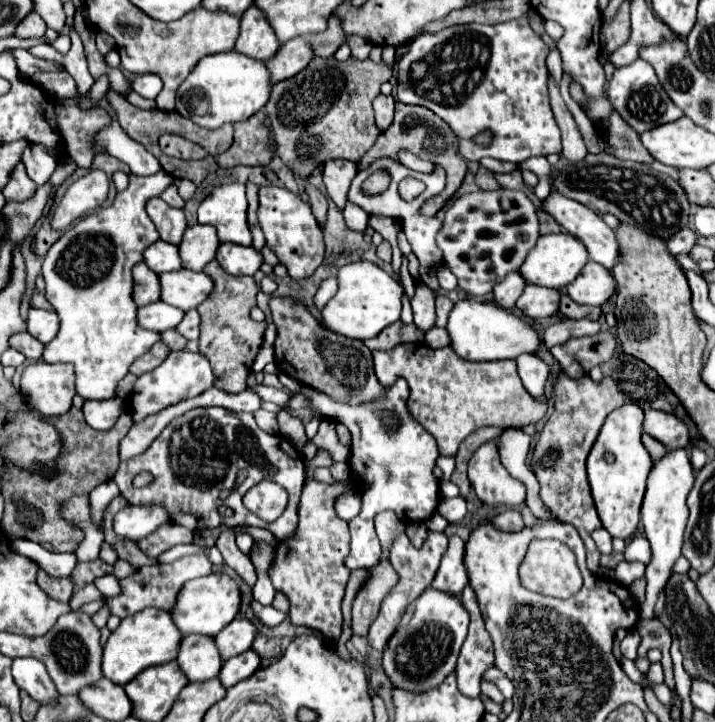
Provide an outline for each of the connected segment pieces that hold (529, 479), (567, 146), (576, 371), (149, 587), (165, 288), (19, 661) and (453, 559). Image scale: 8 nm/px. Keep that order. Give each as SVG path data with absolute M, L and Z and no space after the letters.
M508 428L502 432L500 436L500 458L504 462L504 466L508 468L508 472L518 478L524 480L526 488L528 488L528 498L526 504L530 506L532 514L536 518L544 518L544 520L556 520L552 516L552 512L542 504L542 500L538 498L538 480L532 474L530 466L528 466L528 450L530 450L530 436L522 430L522 428Z
M550 78L548 80L548 86L550 86L550 104L552 104L552 110L554 110L554 116L556 116L556 122L562 130L562 156L572 162L572 164L578 164L580 160L584 160L584 156L588 154L584 142L582 142L582 136L578 132L578 126L572 118L572 114L568 112L562 96L560 96L560 88L554 84L554 80Z
M602 330L594 336L572 338L566 344L552 346L550 352L560 362L562 370L568 372L568 376L580 378L588 374L592 366L608 362L616 350L616 344L616 336L608 330Z
M192 554L192 556L182 556L172 564L154 564L154 566L144 566L138 568L132 576L122 578L120 580L120 594L114 598L104 596L94 584L84 586L80 592L74 594L72 602L76 602L74 606L86 604L86 602L94 602L94 600L102 600L106 604L106 608L110 610L110 614L118 616L118 618L128 618L144 608L160 608L160 610L170 610L174 606L176 594L178 590L192 578L200 578L200 576L208 576L212 574L212 564L204 554Z
M184 268L160 274L160 286L160 300L184 312L202 304L206 296L212 292L212 280L204 272L192 272Z
M14 658L12 662L12 676L20 690L26 690L32 700L40 704L58 704L60 694L56 692L56 686L52 684L52 678L48 676L48 670L44 664L36 658Z
M450 536L448 552L444 554L436 578L432 580L432 588L440 592L448 592L450 596L460 596L464 586L468 584L466 570L464 570L464 542L458 536Z

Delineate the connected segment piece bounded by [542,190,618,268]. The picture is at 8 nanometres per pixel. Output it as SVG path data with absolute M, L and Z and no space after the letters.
M550 192L550 196L546 200L542 200L542 210L552 216L566 232L570 232L572 236L576 236L578 240L582 240L582 244L588 248L590 260L612 268L618 262L618 244L616 244L616 236L614 232L606 226L606 222L602 220L600 214L596 214L594 210L586 208L584 204L578 204L576 200L570 200L566 196L560 196L560 192Z

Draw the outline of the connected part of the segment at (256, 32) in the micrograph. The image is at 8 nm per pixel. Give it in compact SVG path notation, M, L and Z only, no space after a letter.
M250 6L240 18L240 36L234 50L266 62L276 54L278 46L274 30L268 26L264 14L256 6Z

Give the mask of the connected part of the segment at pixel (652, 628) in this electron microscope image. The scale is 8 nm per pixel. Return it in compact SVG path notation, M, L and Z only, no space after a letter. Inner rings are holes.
M638 620L636 630L640 634L640 645L638 647L638 657L645 656L647 648L658 648L662 650L662 668L664 668L664 684L676 694L676 682L674 682L673 664L670 660L670 632L668 628L658 620Z

